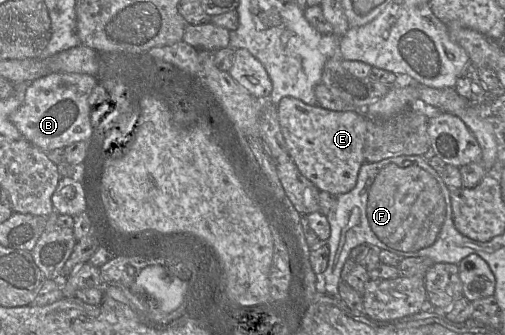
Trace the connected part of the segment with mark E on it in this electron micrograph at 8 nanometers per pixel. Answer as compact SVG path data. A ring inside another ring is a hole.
M286 96L277 105L278 120L288 153L300 173L320 191L335 196L350 192L364 159L367 117L362 111L332 111Z

